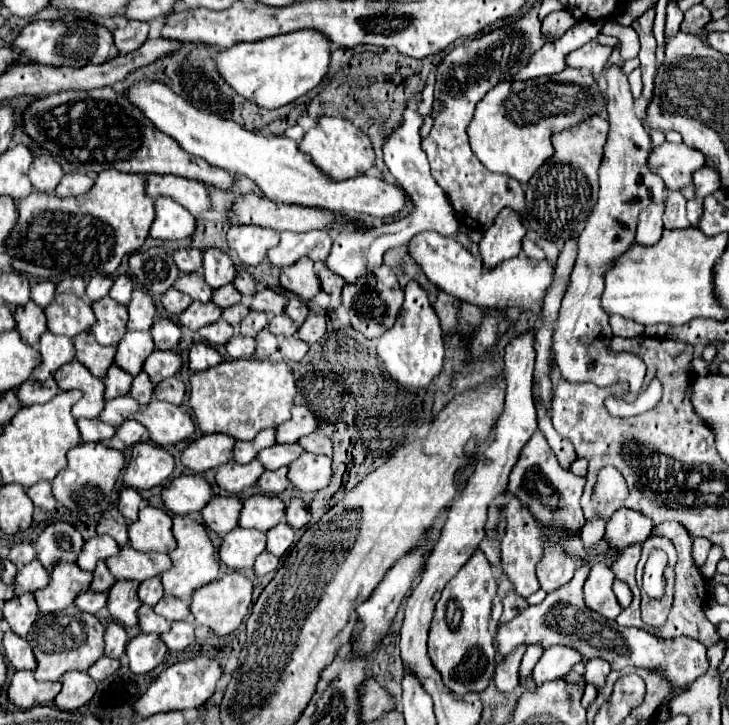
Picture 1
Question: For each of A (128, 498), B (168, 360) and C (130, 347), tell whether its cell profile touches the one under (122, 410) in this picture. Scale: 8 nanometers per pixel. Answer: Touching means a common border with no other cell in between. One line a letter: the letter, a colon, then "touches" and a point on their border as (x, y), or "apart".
A: apart
B: apart
C: apart

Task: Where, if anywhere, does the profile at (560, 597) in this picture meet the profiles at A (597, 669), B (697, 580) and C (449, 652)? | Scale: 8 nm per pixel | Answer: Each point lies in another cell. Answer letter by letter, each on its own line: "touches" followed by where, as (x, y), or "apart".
A: touches (602, 658)
B: touches (678, 637)
C: touches (494, 642)

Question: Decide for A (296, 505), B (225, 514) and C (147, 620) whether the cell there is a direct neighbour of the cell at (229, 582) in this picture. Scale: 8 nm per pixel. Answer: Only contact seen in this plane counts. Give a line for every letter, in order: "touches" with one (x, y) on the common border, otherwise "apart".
A: apart
B: apart
C: apart

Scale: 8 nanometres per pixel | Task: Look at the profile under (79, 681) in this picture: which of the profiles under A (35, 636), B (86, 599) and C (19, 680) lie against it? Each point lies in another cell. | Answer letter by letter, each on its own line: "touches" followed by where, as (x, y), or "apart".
A: touches (72, 670)
B: apart
C: touches (58, 693)

